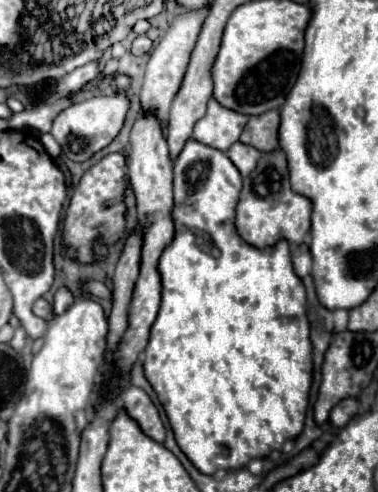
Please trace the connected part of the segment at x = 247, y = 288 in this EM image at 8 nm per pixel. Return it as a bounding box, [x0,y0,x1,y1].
[145,139,313,475]

